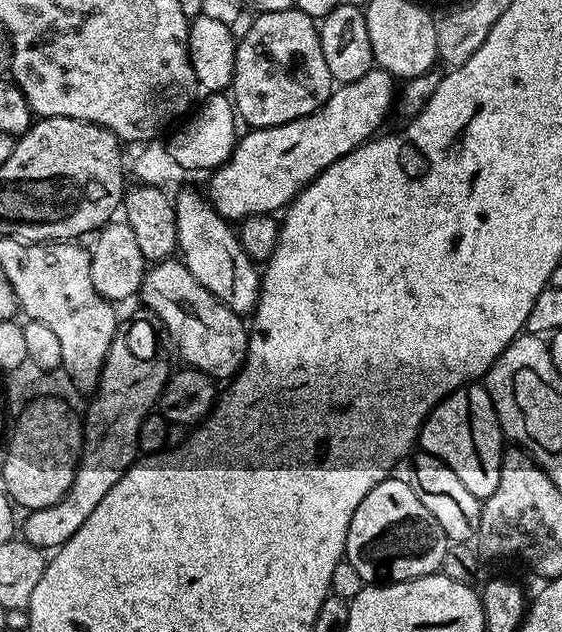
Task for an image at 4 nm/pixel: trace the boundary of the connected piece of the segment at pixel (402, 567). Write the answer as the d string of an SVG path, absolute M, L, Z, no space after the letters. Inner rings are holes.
M392 476L377 484L377 488L373 488L373 492L369 492L369 496L357 504L357 512L353 512L349 532L345 535L345 560L357 568L364 584L408 582L442 571L448 541L441 524L437 524L437 520L429 516L425 504L417 500L417 492L410 481L403 479L402 482L398 476Z

